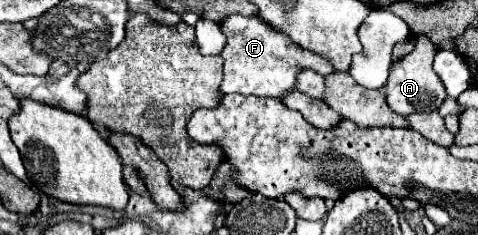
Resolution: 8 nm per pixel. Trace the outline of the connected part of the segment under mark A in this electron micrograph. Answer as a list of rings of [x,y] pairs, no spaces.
[[[420,37],[416,41],[416,49],[390,67],[390,77],[384,87],[384,93],[386,93],[388,105],[392,111],[408,117],[412,113],[436,111],[442,105],[442,101],[446,99],[446,89],[442,85],[440,77],[432,69],[434,55],[436,55],[436,47],[426,37]]]

